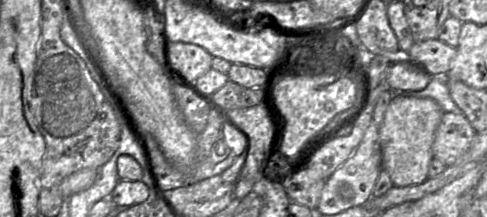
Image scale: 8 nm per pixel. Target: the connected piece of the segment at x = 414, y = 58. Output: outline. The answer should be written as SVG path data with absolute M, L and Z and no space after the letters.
M432 39L415 42L406 57L430 76L445 76L455 55L456 47L451 47L439 39Z

